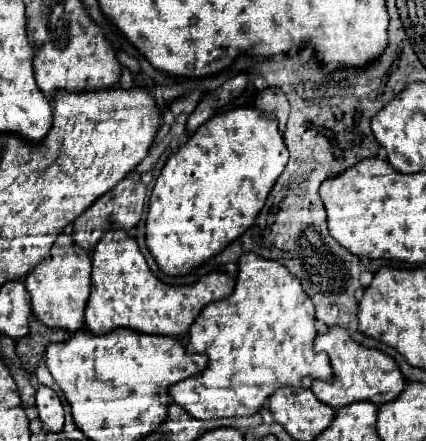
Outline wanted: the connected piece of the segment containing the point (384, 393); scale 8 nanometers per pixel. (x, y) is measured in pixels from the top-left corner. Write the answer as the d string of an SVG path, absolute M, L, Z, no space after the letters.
M330 327L328 333L316 337L314 349L328 353L332 369L334 369L334 379L316 381L312 383L310 389L322 403L330 405L332 409L340 409L356 401L370 401L374 405L384 405L384 403L390 403L392 399L398 399L398 395L404 391L406 379L400 373L394 359L384 355L378 349L366 349L358 345L348 333L344 333L344 329Z

